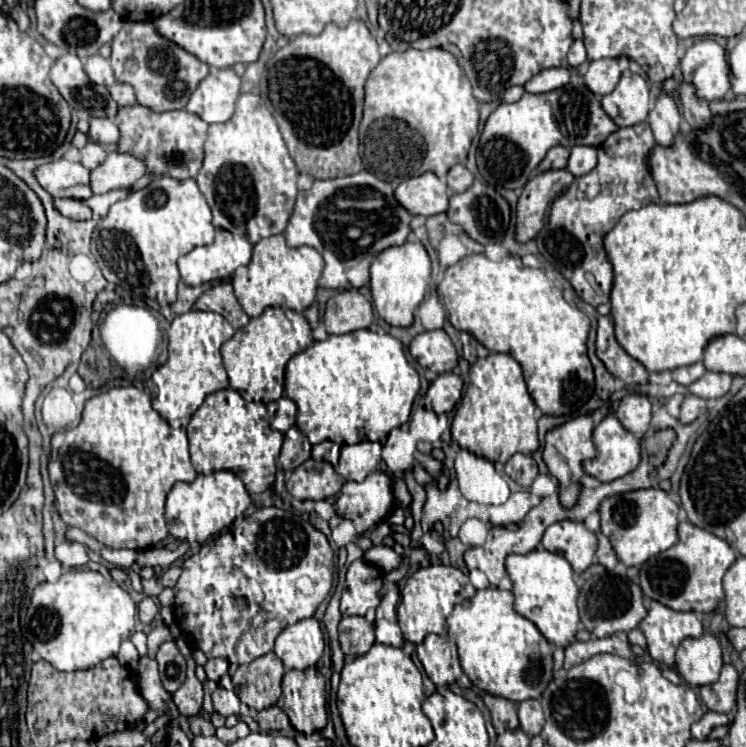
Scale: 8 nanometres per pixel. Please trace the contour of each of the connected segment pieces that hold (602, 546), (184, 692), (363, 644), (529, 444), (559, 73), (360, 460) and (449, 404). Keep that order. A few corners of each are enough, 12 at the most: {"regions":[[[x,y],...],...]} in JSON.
{"regions":[[[602,532],[598,536],[596,562],[614,570],[618,558],[610,540]],[[194,676],[172,694],[179,713],[187,718],[200,714],[202,682]],[[344,616],[340,646],[348,658],[366,654],[374,626],[364,616]],[[488,354],[452,440],[490,462],[538,450],[520,364]],[[548,68],[524,84],[530,94],[566,86],[568,68]],[[378,442],[344,444],[336,466],[344,480],[362,482],[378,470]],[[440,374],[426,392],[426,408],[452,412],[462,378]]]}

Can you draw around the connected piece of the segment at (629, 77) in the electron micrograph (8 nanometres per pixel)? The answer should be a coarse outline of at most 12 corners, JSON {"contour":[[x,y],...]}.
{"contour":[[624,70],[602,108],[618,128],[644,122],[648,80]]}

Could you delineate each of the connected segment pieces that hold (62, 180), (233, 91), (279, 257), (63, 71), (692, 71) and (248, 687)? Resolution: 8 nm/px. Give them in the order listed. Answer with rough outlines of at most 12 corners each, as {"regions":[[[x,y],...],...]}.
{"regions":[[[66,158],[40,166],[36,178],[54,198],[94,196],[90,170]],[[212,68],[186,110],[226,122],[240,96],[232,68]],[[284,236],[254,246],[232,286],[250,318],[304,312],[324,260]],[[74,54],[56,60],[50,80],[74,110],[114,118],[118,104]],[[696,40],[680,60],[682,76],[704,100],[730,90],[726,50]],[[274,652],[240,666],[232,682],[254,710],[278,702],[284,676]]]}

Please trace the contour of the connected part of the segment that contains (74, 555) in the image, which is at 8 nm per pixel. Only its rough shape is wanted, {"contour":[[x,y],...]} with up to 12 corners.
{"contour":[[64,540],[56,544],[56,558],[64,568],[88,562],[84,544]]}

